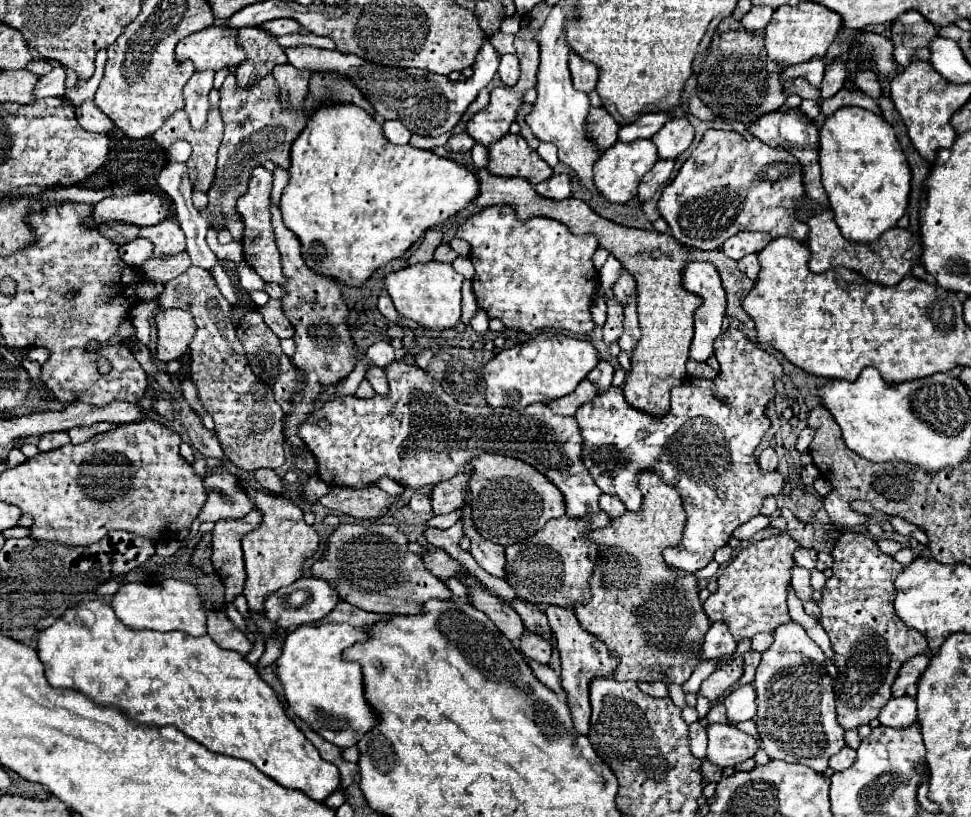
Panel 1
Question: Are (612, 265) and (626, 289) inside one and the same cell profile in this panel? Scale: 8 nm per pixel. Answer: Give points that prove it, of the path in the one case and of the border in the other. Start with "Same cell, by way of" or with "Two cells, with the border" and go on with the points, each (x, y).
Two cells, with the border (613, 295), (613, 285), (615, 284), (615, 281), (617, 281), (617, 279), (619, 278), (619, 275), (621, 274), (621, 271), (624, 268)

